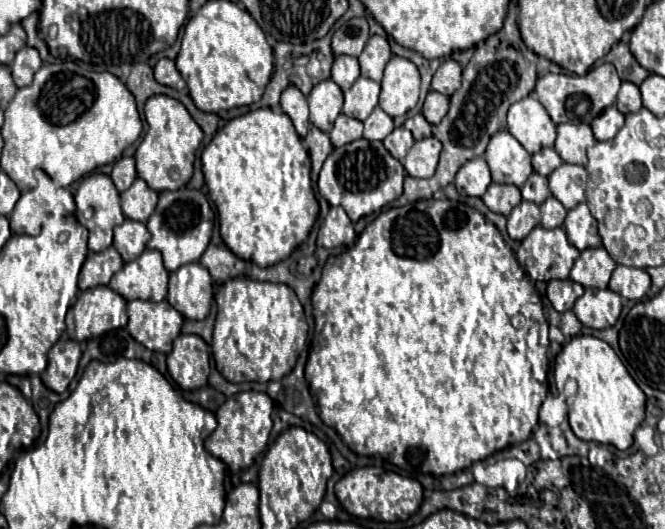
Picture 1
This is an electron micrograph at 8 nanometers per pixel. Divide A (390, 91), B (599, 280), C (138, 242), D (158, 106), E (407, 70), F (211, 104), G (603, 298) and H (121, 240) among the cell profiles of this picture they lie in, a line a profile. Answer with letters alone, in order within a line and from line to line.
A E
B
C H
D
F
G

